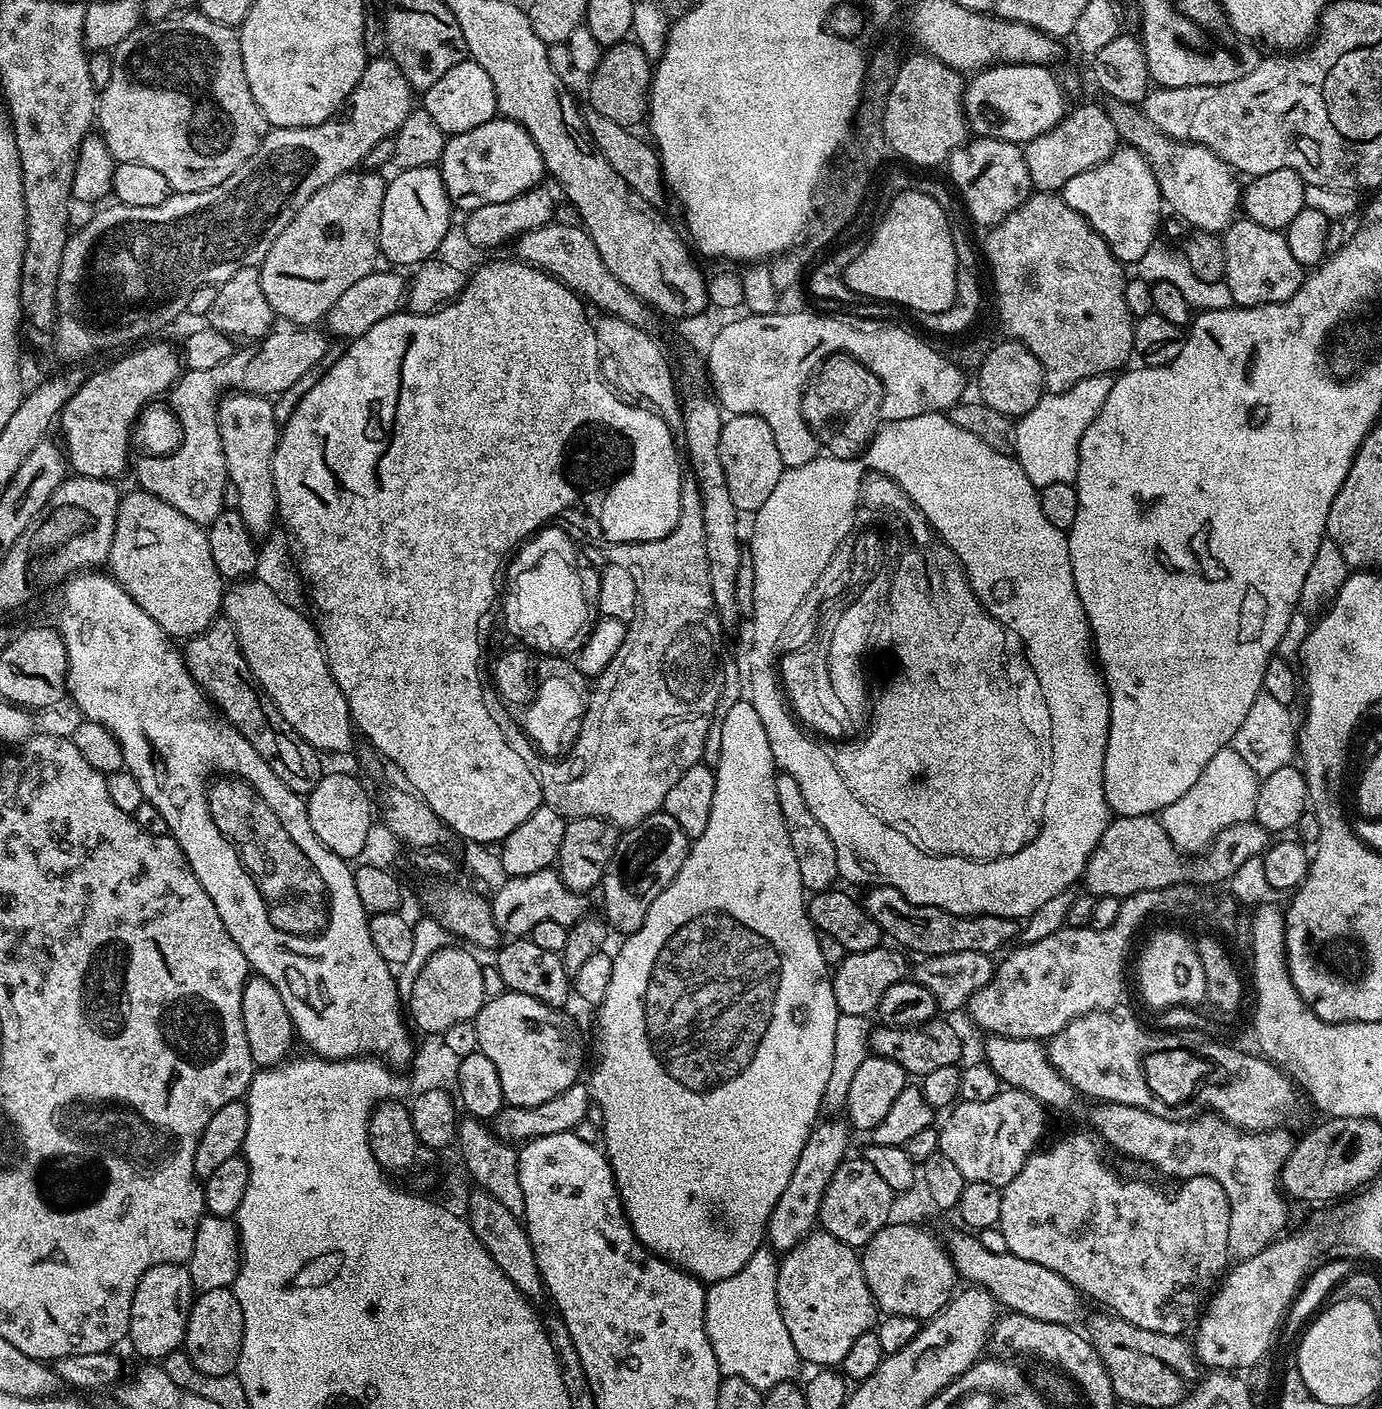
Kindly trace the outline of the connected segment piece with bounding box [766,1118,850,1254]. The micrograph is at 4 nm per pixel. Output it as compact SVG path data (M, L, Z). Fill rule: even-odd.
M821 1119L809 1131L806 1146L802 1146L802 1154L798 1154L798 1166L794 1166L794 1174L790 1174L790 1182L786 1190L782 1190L782 1198L778 1198L778 1206L774 1206L770 1214L766 1240L777 1253L789 1252L795 1244L801 1244L808 1237L808 1233L817 1227L822 1194L826 1186L830 1186L834 1170L838 1170L840 1163L849 1155L849 1125L843 1119L828 1119L832 1120Z

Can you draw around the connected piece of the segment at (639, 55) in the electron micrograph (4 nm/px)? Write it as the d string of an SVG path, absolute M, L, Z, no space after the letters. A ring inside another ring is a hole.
M634 42L615 44L604 49L604 57L590 73L592 85L588 88L587 103L591 108L626 129L635 129L635 124L643 125L648 110L648 89L652 87L654 64L647 54Z

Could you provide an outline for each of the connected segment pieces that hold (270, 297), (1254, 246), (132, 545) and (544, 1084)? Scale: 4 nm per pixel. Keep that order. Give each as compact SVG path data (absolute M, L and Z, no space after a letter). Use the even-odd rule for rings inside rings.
M353 170L334 178L334 182L326 182L322 190L318 190L294 214L294 218L274 238L274 246L259 264L262 294L266 294L266 302L270 302L273 313L280 316L292 326L312 326L327 317L330 306L342 298L342 294L358 278L366 278L377 267L376 260L380 256L380 219L382 218L382 198L386 180L376 170Z
M1237 218L1222 233L1224 241L1224 279L1230 286L1233 305L1253 308L1286 302L1299 290L1306 275L1305 265L1290 254L1283 231L1267 228L1247 218Z
M143 490L135 491L125 491L120 497L107 571L167 636L194 637L221 615L226 591L226 581L214 566L214 554L210 554L208 533L186 514L174 510L170 502Z
M507 990L501 996L485 999L474 1021L478 1030L478 1051L486 1054L486 1058L490 1058L490 1062L494 1062L494 1067L498 1069L505 1105L513 1108L542 1106L542 1102L558 1098L558 1094L562 1094L571 1084L581 1079L584 1040L580 1037L575 1022L566 1013L567 1011L538 1002L538 998L530 998L530 994L518 994Z

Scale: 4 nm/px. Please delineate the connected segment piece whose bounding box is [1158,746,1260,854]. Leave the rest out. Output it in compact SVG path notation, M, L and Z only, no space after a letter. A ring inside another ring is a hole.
M1229 746L1218 750L1218 754L1206 762L1206 770L1202 770L1198 782L1194 782L1194 786L1190 786L1190 790L1186 790L1178 802L1170 802L1170 806L1159 813L1158 819L1177 852L1200 854L1222 830L1226 830L1226 826L1255 817L1259 789L1260 780L1256 772L1250 770L1242 754Z

